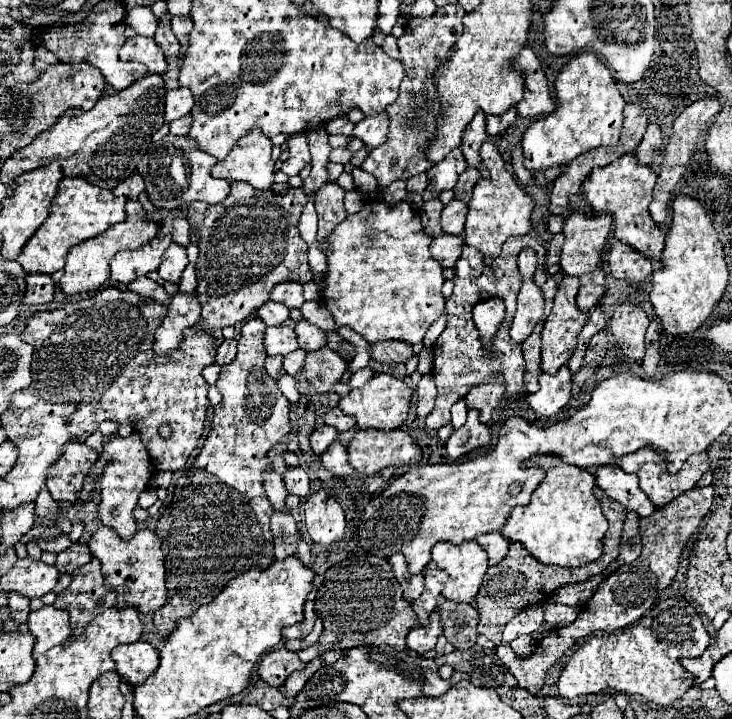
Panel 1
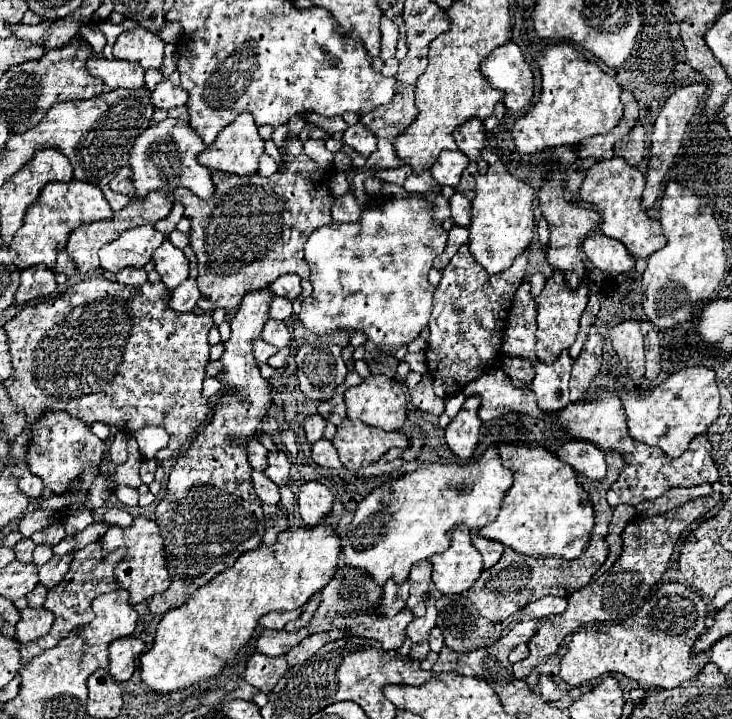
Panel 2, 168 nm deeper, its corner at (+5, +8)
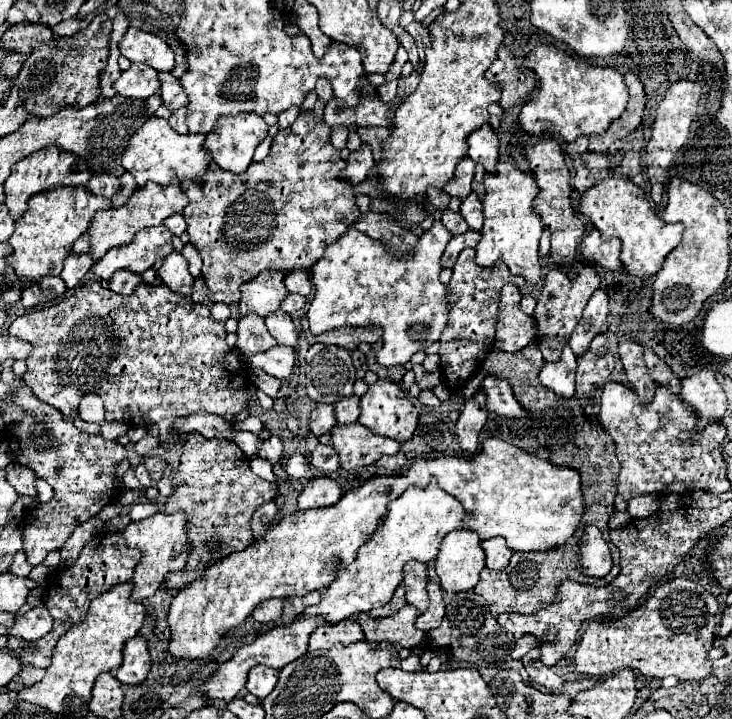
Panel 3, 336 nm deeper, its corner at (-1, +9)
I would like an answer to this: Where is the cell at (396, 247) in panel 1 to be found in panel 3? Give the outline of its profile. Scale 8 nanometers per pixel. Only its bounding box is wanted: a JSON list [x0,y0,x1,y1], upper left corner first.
[306,220,452,368]

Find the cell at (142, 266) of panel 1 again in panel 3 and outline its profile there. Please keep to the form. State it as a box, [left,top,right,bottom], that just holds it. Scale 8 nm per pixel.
[90,224,172,280]

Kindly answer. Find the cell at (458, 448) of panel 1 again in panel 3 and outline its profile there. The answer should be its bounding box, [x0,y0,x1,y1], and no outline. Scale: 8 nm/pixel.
[456,390,488,454]

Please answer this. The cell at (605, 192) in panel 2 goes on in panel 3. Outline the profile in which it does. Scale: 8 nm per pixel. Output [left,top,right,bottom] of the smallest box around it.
[580,176,684,276]

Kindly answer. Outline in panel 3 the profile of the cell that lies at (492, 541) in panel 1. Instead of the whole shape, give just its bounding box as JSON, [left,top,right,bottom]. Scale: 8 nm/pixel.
[482,538,512,570]

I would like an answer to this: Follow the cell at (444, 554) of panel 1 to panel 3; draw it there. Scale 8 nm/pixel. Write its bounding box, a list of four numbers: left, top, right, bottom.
[436,530,486,592]

